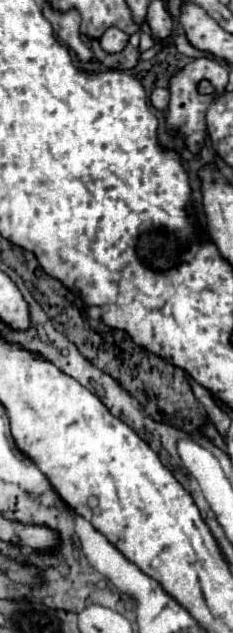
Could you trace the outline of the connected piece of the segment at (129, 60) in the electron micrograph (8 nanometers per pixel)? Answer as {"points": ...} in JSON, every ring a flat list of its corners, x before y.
{"points":[[133,34,129,38,127,50,123,50,123,52,117,52,117,54,103,52,103,48,99,46,97,40,91,40,91,50,93,50,95,58,105,68,111,68,111,70,129,70,129,68,135,68,137,62,139,62,139,34]]}

